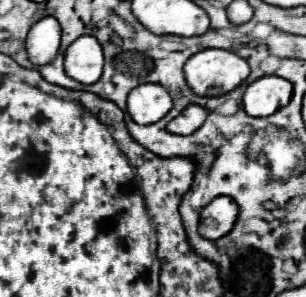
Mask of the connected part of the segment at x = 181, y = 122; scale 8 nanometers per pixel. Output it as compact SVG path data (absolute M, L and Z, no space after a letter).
M190 105L186 107L178 117L174 117L170 123L168 123L168 131L170 133L176 133L176 135L190 135L194 133L196 129L202 127L202 123L206 121L206 115L208 111L200 105Z

